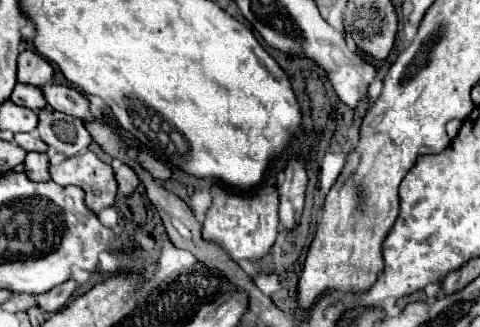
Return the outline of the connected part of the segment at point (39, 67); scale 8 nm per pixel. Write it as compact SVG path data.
M23 51L19 55L17 81L43 87L53 77L53 73L55 73L53 65L49 65L49 61L43 59L41 55L37 55L35 51Z

